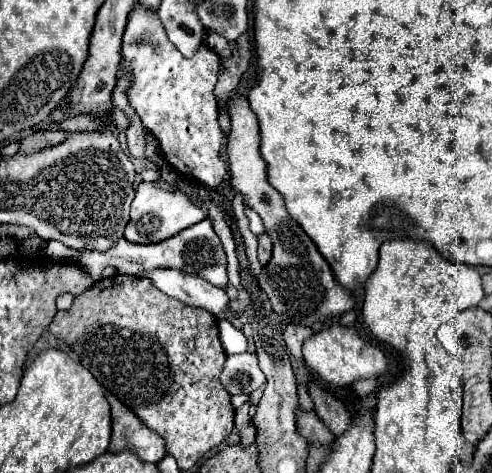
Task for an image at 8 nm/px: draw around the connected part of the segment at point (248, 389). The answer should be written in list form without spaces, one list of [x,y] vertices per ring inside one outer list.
[[[242,353],[242,355],[230,355],[226,357],[220,383],[230,395],[240,393],[252,393],[264,383],[264,373],[258,367],[258,359],[254,353]]]

